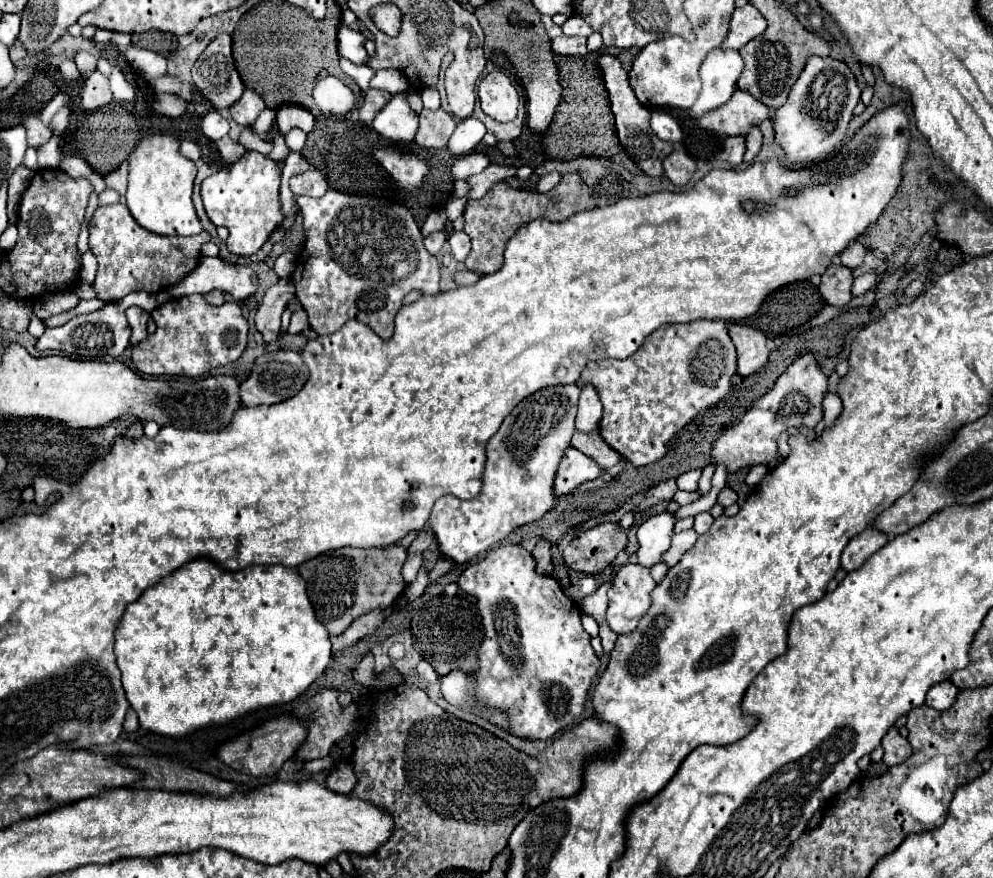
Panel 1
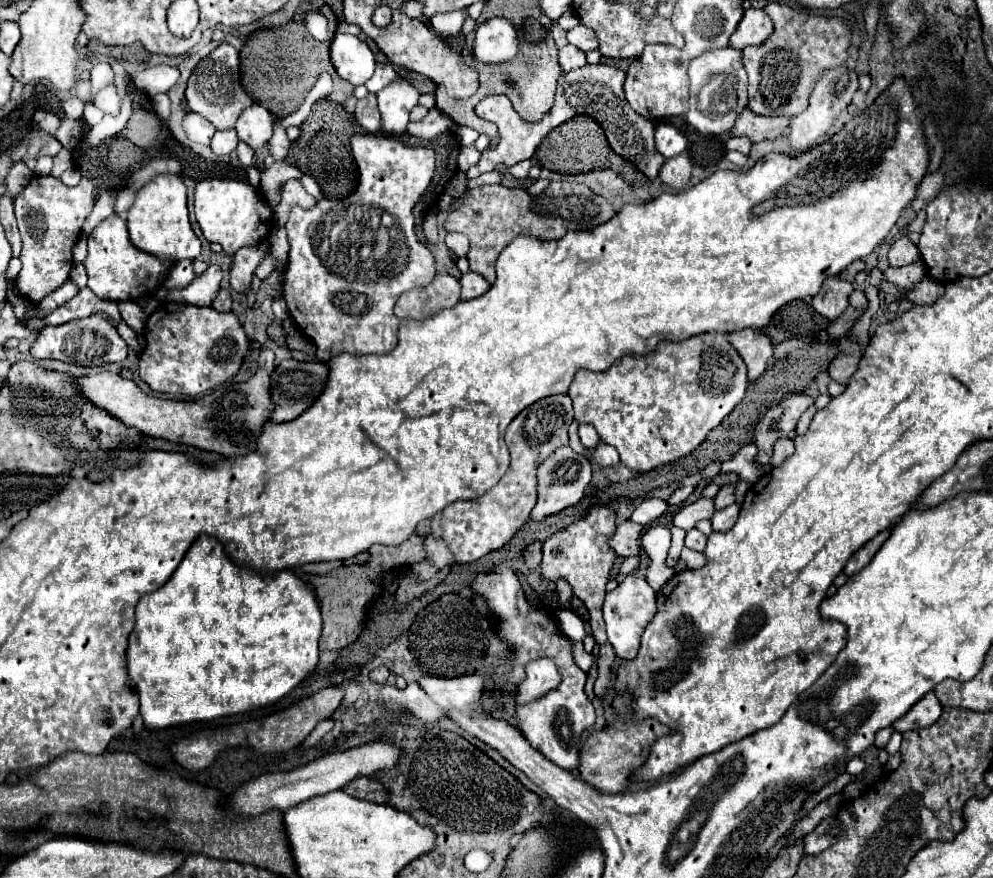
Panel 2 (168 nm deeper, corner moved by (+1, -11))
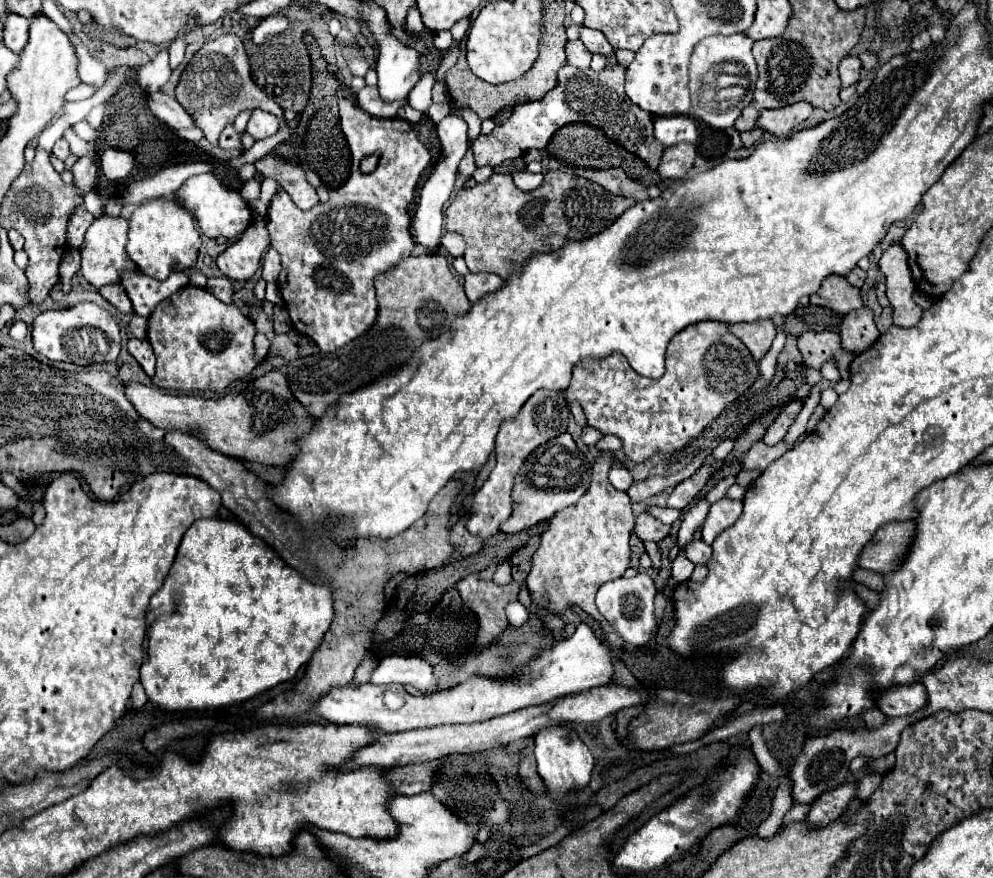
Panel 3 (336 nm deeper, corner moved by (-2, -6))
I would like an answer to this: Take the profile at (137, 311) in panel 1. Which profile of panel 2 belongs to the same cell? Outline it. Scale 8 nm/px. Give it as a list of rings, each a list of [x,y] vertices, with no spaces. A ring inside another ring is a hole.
[[[120,302],[118,304],[120,308],[120,314],[122,314],[122,320],[134,330],[134,332],[142,332],[144,330],[144,324],[146,324],[146,314],[144,310],[136,304],[136,302]]]

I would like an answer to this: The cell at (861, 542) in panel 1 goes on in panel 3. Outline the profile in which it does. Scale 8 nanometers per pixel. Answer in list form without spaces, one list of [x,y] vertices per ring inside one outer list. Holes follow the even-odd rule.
[[[895,521],[879,527],[875,537],[863,547],[857,565],[877,573],[889,573],[905,555],[915,535],[913,521]]]

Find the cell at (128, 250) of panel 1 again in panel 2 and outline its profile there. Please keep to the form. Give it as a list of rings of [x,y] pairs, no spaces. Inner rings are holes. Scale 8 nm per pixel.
[[[118,214],[108,216],[88,236],[88,256],[84,260],[84,268],[88,272],[88,288],[102,300],[122,302],[152,296],[164,274],[168,274],[170,266],[172,262],[162,264],[156,256],[134,248],[126,232],[126,222]]]

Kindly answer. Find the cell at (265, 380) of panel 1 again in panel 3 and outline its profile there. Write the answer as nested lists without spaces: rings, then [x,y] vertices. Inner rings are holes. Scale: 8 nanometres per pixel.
[[[439,253],[423,257],[411,255],[403,259],[397,267],[379,275],[375,287],[379,299],[379,319],[359,341],[351,341],[343,349],[327,353],[327,357],[309,355],[287,363],[285,375],[291,393],[299,399],[299,403],[303,403],[311,417],[323,415],[325,409],[339,399],[339,395],[355,391],[381,373],[405,363],[419,347],[419,339],[423,343],[425,339],[441,335],[455,315],[465,313],[471,307],[463,287],[451,273],[447,257]]]

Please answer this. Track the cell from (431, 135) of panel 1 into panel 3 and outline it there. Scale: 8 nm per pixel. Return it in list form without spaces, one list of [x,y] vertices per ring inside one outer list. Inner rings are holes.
[[[403,105],[403,107],[399,109],[399,113],[397,113],[397,117],[401,117],[401,119],[405,119],[405,121],[409,121],[409,123],[419,123],[419,121],[421,121],[421,117],[423,117],[423,113],[419,113],[419,111],[415,111],[415,109],[411,109],[409,105]]]

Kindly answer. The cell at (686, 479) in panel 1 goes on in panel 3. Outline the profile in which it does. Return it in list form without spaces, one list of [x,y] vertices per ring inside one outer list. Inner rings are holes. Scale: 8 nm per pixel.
[[[703,465],[701,469],[697,469],[689,479],[681,481],[669,495],[667,499],[667,507],[673,509],[685,509],[689,503],[693,503],[693,499],[699,495],[699,491],[705,487],[709,479],[709,467]]]

